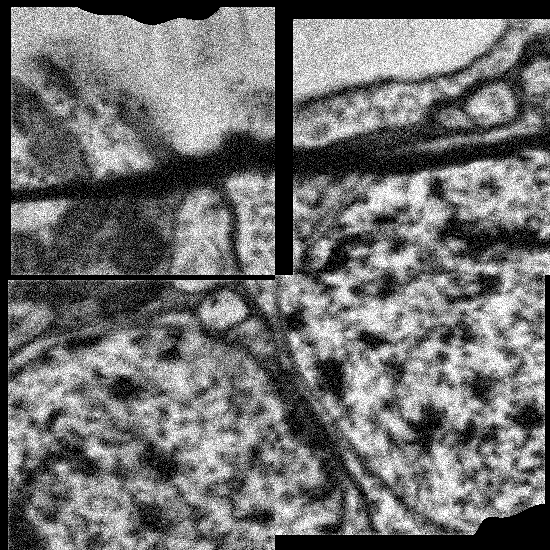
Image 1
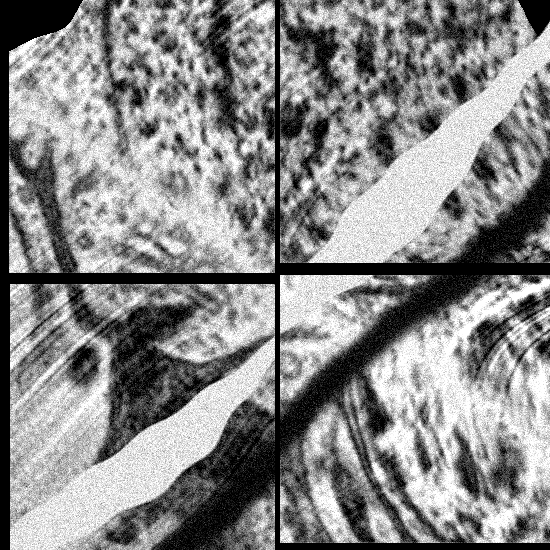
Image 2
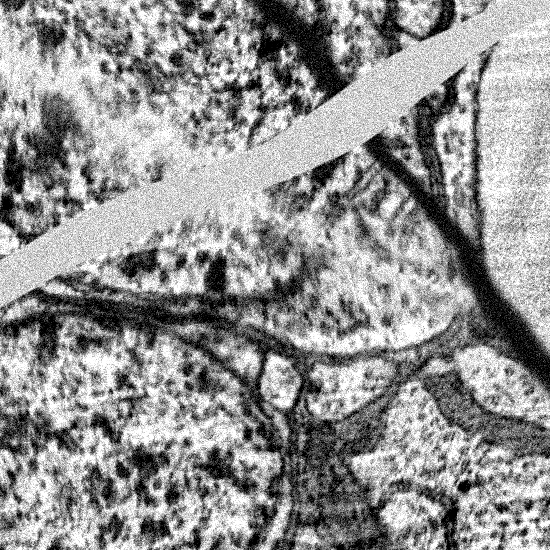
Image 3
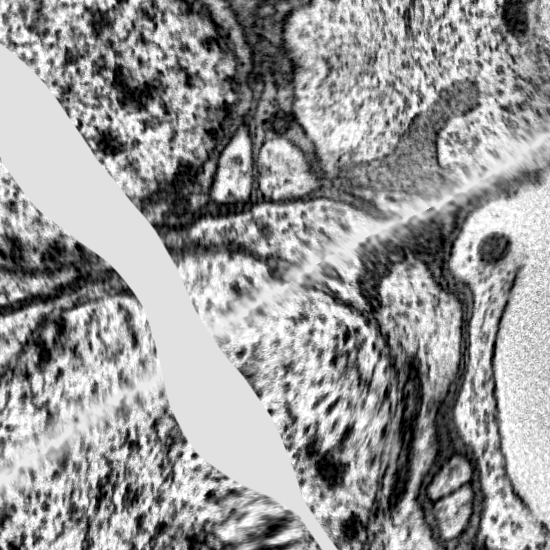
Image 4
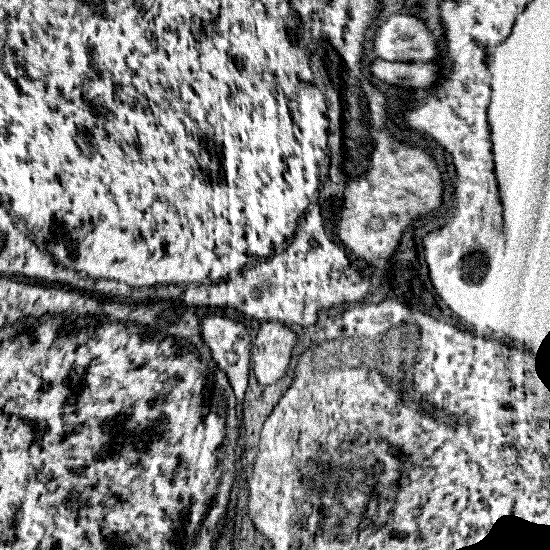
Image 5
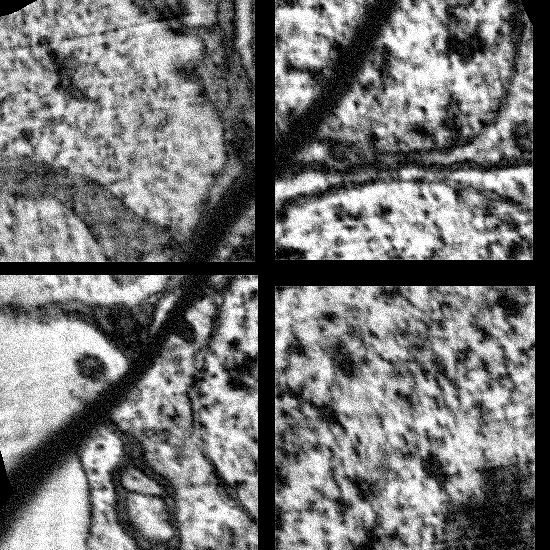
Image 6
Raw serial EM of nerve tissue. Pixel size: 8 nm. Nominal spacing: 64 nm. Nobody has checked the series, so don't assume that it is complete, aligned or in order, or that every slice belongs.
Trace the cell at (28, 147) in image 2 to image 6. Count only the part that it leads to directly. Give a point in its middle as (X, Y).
(135, 481)

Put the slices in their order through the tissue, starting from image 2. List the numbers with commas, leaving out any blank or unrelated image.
2, 1, 3, 6, 4, 5

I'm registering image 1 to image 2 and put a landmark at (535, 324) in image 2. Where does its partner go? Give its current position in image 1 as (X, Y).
(168, 515)

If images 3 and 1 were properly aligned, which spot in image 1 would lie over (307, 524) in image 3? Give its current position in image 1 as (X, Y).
(36, 329)

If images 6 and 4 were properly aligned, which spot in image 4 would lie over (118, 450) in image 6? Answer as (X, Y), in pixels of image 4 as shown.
(465, 422)

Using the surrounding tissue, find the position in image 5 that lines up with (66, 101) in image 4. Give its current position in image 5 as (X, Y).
(32, 430)

